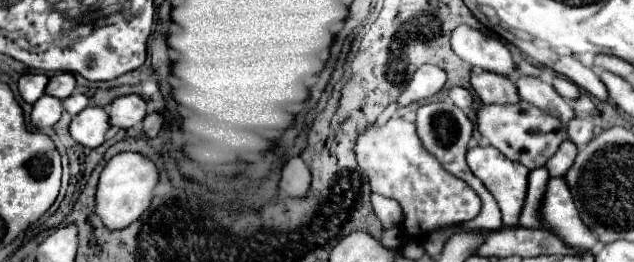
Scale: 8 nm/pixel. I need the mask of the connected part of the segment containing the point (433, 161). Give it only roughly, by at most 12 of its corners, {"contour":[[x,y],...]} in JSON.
{"contour":[[414,121],[370,125],[354,151],[406,237],[470,221],[480,197],[424,149]]}

